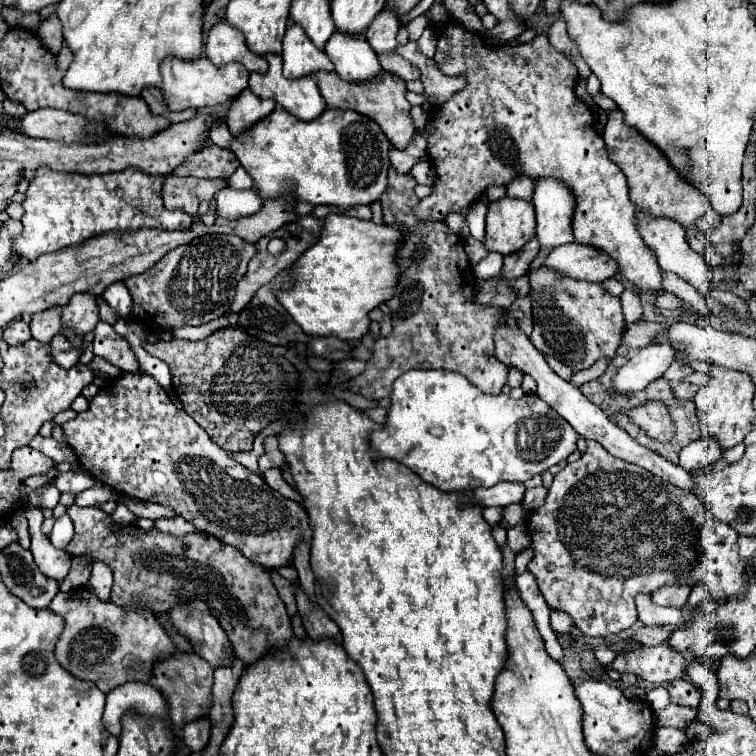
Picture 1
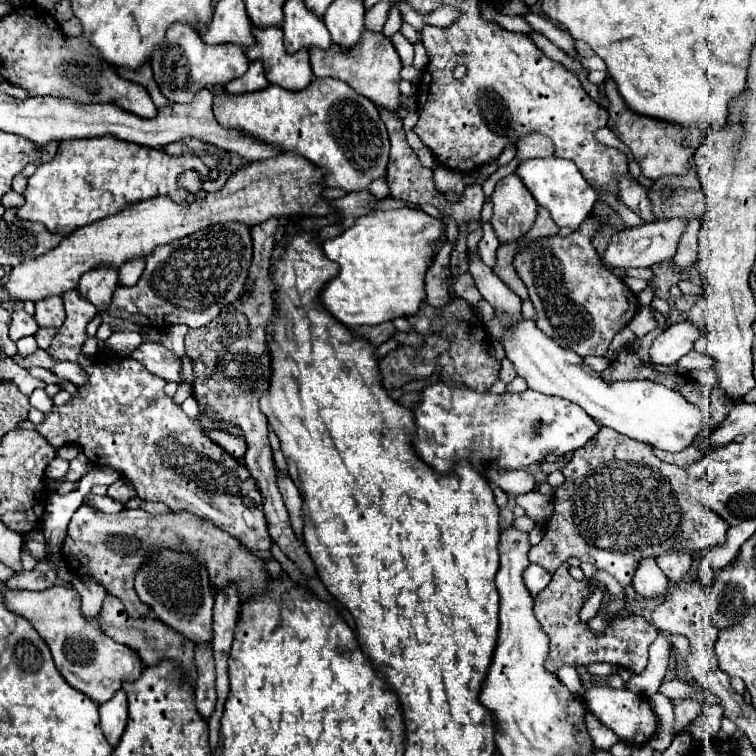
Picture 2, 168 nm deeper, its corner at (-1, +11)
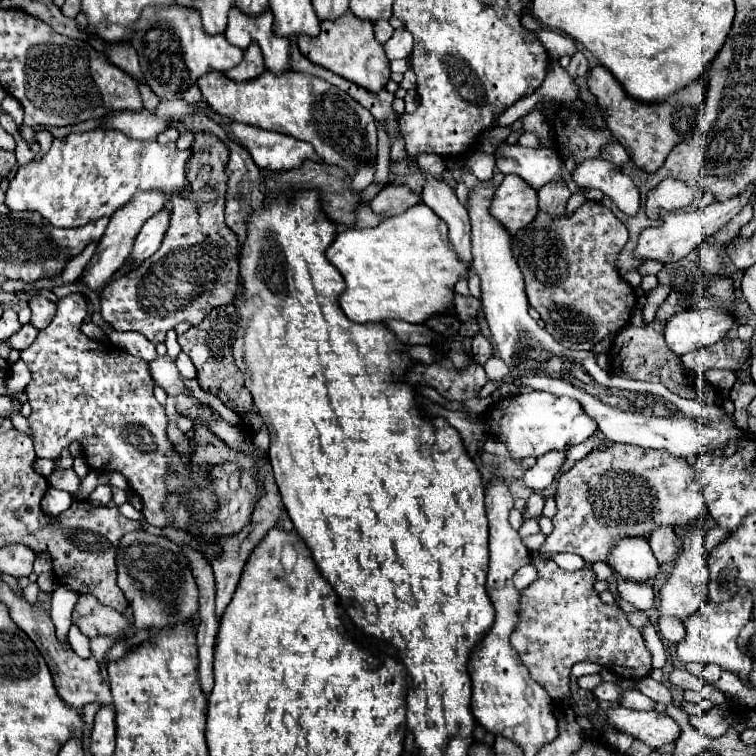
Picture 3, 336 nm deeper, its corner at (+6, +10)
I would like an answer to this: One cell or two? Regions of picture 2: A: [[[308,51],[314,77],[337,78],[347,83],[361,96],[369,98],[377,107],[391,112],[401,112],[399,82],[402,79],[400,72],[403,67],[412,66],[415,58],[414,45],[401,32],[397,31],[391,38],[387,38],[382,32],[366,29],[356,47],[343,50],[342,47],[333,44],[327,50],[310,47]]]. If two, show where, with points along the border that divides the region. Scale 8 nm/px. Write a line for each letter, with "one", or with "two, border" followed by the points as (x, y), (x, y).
A: two, border (390, 38), (390, 42), (398, 54), (398, 59), (404, 66)

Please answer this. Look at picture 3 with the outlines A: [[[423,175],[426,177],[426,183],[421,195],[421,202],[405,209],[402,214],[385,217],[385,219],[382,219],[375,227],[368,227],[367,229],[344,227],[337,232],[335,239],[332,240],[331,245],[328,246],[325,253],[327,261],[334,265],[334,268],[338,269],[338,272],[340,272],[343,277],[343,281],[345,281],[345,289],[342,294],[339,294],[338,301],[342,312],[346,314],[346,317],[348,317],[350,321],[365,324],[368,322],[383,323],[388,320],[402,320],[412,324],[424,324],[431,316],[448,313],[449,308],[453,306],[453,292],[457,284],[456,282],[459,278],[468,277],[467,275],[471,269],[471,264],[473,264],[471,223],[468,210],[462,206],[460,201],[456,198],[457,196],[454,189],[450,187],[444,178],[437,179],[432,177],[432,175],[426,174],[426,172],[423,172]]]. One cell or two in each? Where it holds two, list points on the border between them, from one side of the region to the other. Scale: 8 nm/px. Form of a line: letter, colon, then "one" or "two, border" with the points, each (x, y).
A: two, border (421, 201), (445, 223), (450, 246), (454, 254), (468, 270)

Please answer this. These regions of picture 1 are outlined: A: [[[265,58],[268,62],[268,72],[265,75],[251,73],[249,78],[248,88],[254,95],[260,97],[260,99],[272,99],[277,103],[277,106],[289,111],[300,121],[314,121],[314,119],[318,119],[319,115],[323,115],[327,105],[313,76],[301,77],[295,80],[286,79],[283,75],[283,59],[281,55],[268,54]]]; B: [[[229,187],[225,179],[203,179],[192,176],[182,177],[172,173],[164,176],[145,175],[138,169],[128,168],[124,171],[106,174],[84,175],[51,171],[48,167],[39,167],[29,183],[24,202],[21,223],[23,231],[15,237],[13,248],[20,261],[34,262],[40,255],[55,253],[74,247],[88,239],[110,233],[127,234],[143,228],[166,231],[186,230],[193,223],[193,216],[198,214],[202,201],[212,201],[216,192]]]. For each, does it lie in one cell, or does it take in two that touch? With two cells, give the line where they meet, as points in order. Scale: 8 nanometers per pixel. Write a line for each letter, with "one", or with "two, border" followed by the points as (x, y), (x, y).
A: one
B: two, border (162, 176), (160, 185), (162, 203), (168, 209), (179, 209), (192, 216)

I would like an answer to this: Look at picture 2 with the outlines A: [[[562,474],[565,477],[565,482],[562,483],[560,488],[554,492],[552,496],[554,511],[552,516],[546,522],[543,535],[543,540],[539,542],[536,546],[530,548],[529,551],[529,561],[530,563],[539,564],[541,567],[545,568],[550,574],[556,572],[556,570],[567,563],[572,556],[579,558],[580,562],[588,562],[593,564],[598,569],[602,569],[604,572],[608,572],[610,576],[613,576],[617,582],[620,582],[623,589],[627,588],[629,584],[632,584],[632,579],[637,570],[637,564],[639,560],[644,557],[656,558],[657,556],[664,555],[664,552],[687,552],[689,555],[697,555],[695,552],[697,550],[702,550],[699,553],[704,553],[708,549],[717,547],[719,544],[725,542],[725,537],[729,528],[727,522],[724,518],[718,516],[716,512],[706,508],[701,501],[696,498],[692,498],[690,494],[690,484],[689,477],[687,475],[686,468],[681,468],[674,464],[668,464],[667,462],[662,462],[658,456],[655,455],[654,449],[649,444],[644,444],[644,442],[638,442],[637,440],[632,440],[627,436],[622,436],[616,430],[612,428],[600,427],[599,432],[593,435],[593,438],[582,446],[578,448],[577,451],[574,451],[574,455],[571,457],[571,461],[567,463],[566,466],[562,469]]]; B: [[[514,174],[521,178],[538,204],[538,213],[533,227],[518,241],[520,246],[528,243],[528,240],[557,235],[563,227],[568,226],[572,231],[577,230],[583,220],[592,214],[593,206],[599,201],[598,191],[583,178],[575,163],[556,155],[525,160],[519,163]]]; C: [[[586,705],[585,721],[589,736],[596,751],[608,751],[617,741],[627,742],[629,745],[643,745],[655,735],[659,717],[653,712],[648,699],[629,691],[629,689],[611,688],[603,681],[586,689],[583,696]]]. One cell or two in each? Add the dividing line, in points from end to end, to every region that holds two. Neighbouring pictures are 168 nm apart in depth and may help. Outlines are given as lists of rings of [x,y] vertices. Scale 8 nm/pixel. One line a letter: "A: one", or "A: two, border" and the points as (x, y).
A: one
B: two, border (538, 207), (543, 206), (553, 221), (560, 227)
C: two, border (586, 709), (598, 721), (608, 727), (617, 736), (618, 740)

